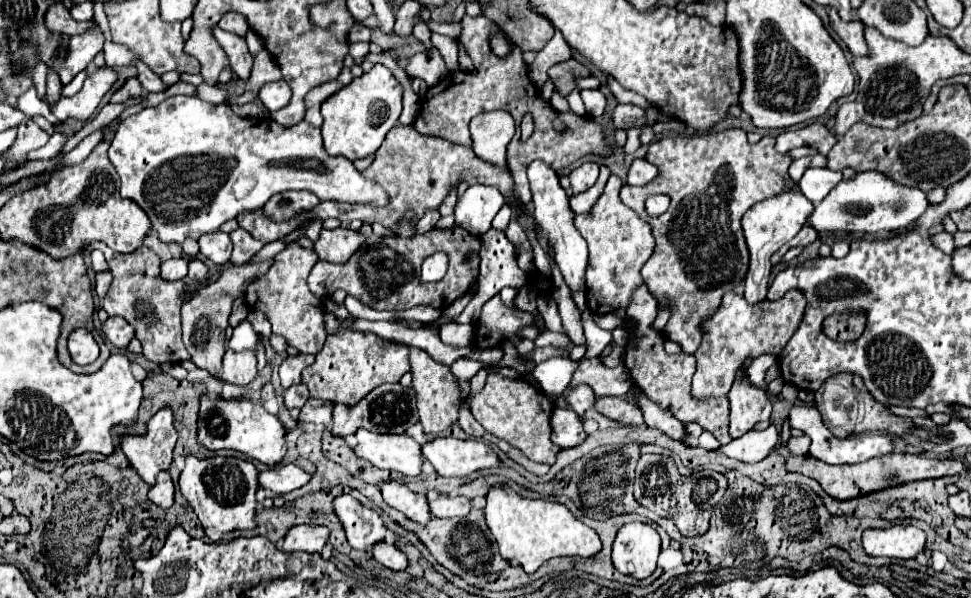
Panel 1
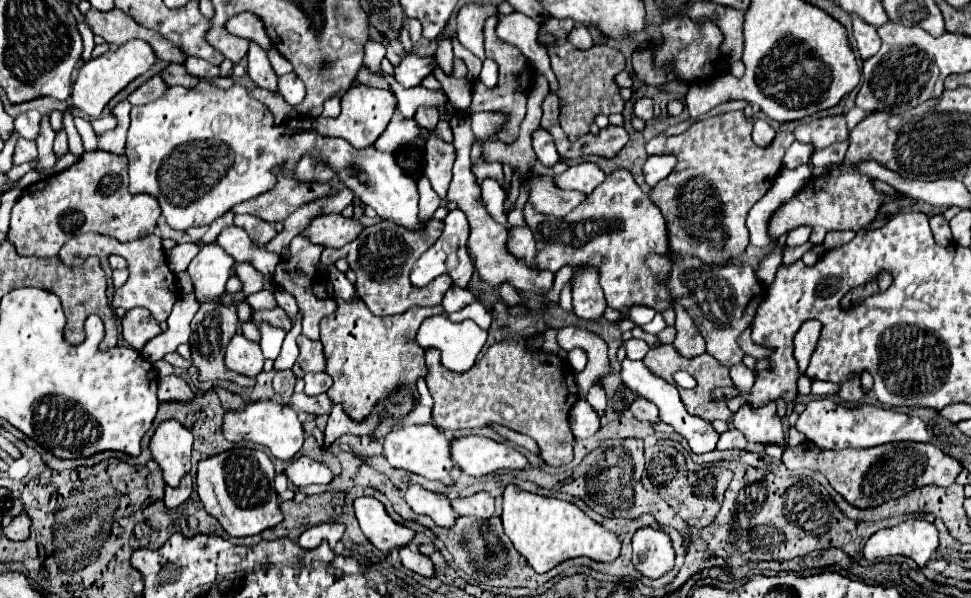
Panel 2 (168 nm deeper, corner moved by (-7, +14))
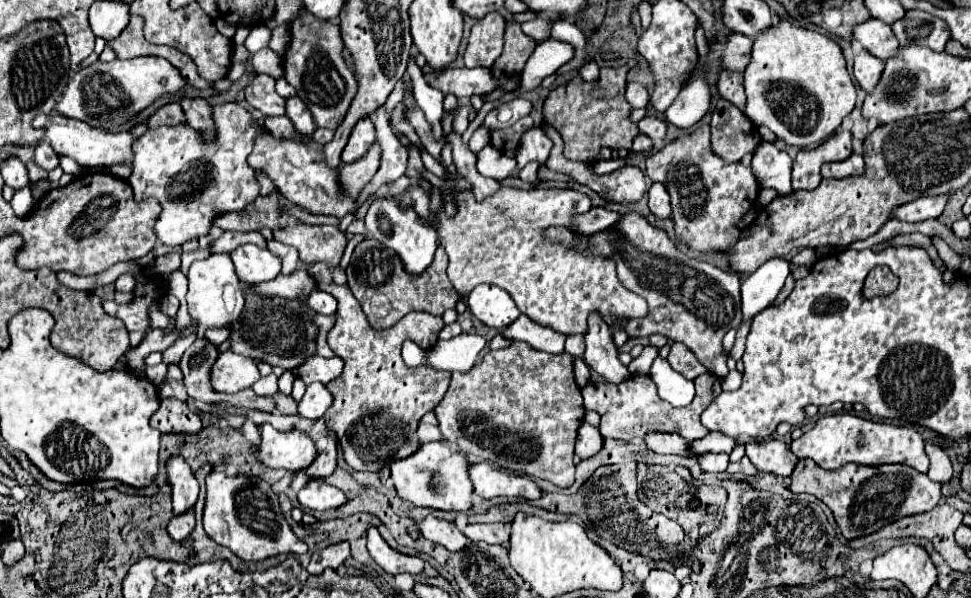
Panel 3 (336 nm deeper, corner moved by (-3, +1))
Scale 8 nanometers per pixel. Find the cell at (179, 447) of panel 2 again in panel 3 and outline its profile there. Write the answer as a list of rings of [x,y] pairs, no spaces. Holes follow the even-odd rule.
[[[181,457],[169,459],[167,473],[169,473],[169,483],[173,487],[173,511],[175,515],[183,515],[195,507],[199,497],[199,483],[191,467],[185,461],[181,461]]]

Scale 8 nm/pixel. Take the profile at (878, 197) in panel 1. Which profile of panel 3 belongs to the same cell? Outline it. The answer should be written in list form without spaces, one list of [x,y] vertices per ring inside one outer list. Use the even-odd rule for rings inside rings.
[[[771,259],[763,263],[751,277],[747,277],[741,283],[743,317],[751,319],[753,315],[769,307],[783,289],[787,275],[789,275],[789,263],[781,259]]]

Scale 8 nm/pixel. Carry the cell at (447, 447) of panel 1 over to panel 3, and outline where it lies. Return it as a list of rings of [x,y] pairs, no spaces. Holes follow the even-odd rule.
[[[489,463],[471,465],[469,477],[475,485],[475,493],[481,499],[521,497],[521,499],[535,501],[541,497],[541,489],[531,477],[509,473],[505,469],[495,469]]]

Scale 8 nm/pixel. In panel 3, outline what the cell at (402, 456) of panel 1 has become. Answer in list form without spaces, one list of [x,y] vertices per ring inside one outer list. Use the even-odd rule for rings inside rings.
[[[445,441],[423,443],[421,451],[413,453],[413,457],[393,461],[389,467],[397,495],[415,507],[429,507],[439,511],[469,511],[473,507],[473,483],[469,479],[469,461],[463,453],[451,449]]]

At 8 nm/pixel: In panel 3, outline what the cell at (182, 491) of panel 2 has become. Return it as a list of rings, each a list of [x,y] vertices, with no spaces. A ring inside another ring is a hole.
[[[183,513],[181,517],[173,517],[167,531],[175,541],[185,541],[195,529],[195,513]]]

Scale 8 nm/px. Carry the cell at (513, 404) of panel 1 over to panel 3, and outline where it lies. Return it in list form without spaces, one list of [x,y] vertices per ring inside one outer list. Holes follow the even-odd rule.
[[[513,341],[505,349],[489,351],[481,363],[473,365],[467,373],[455,373],[447,395],[441,405],[437,405],[435,415],[443,437],[455,443],[463,453],[481,457],[499,469],[509,469],[519,475],[529,475],[537,479],[547,479],[553,485],[565,489],[575,481],[573,451],[577,441],[577,429],[583,423],[583,397],[575,383],[571,353],[543,353],[533,349],[529,343]]]

